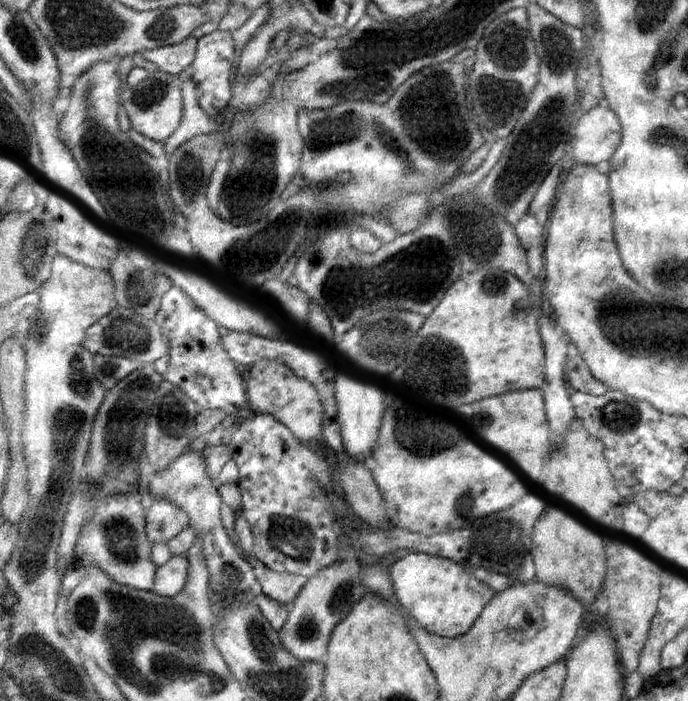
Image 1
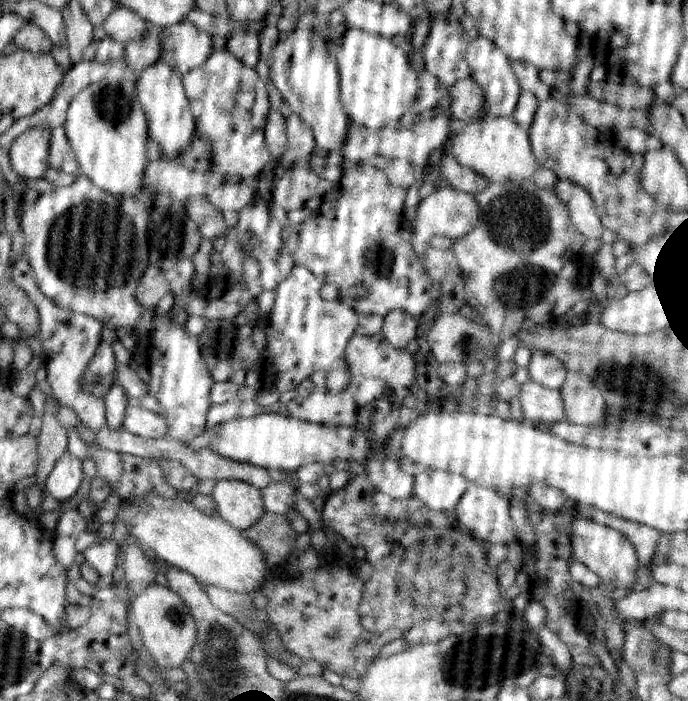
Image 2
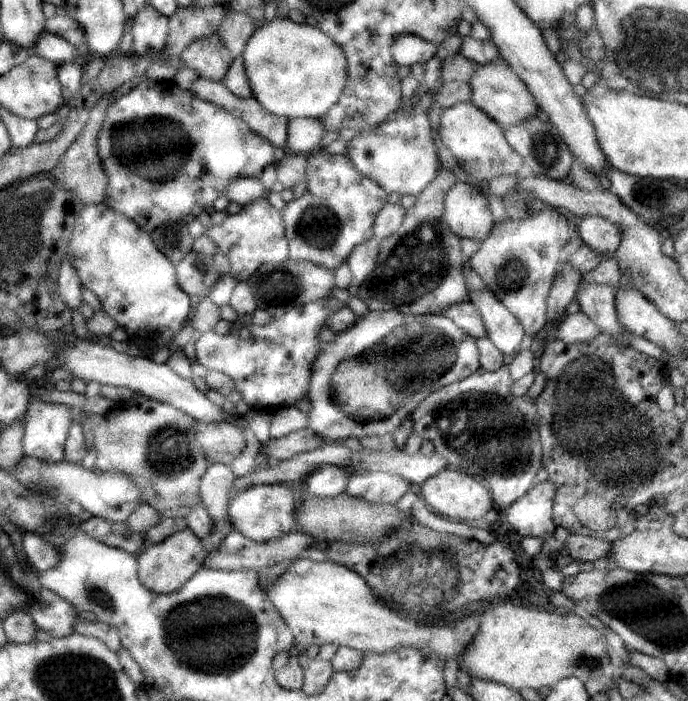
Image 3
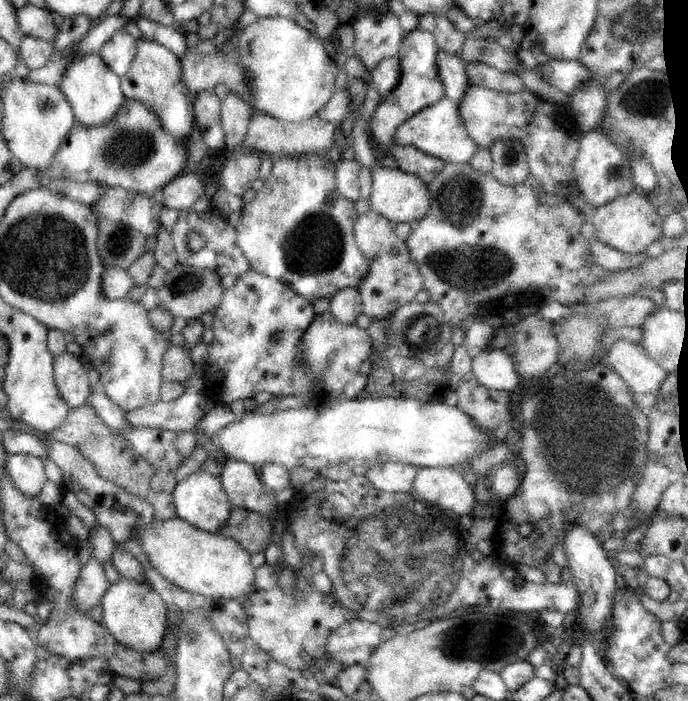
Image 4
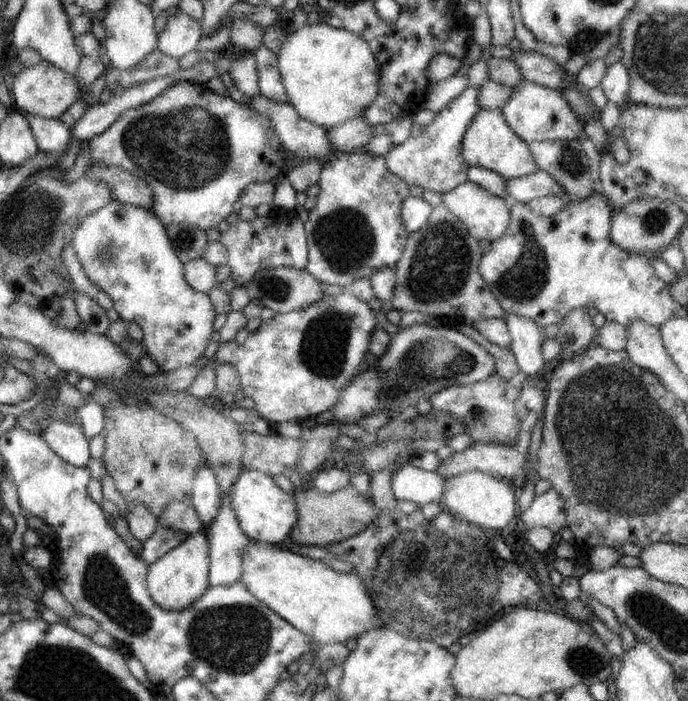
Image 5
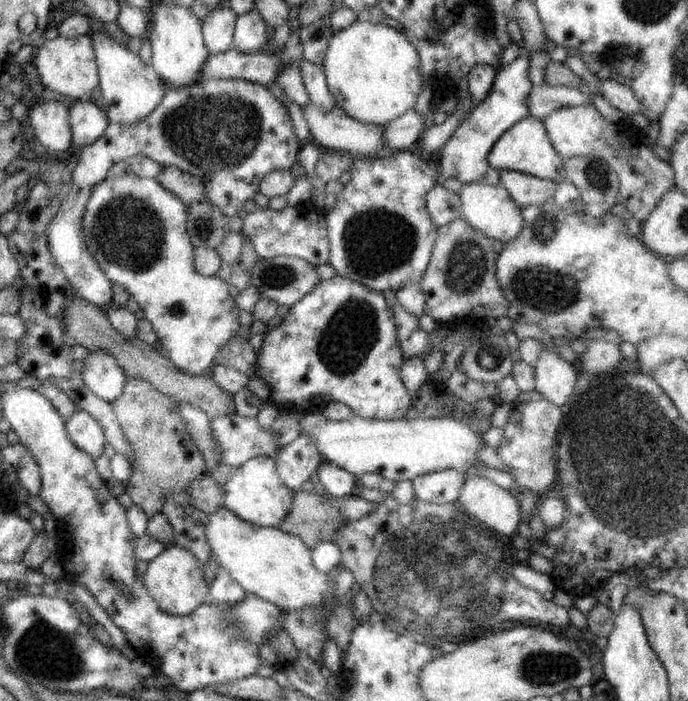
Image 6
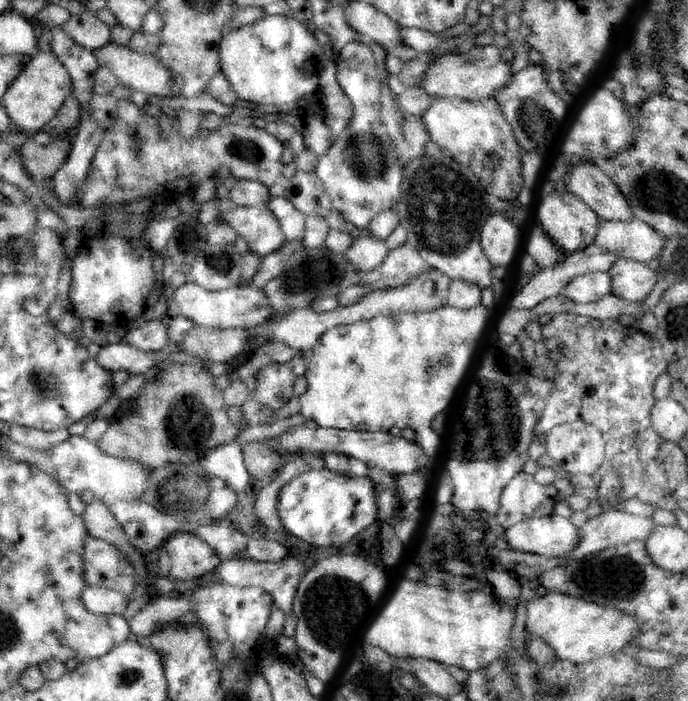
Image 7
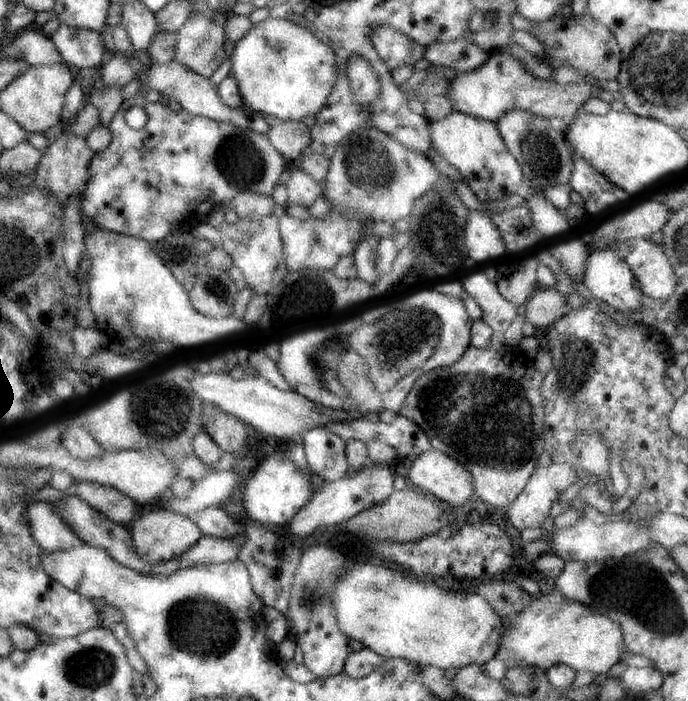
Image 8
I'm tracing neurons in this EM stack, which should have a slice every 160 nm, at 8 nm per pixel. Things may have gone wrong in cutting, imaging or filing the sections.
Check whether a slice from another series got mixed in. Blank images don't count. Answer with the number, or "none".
1

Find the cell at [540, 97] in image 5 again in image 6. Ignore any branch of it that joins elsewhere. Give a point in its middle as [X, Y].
[576, 130]

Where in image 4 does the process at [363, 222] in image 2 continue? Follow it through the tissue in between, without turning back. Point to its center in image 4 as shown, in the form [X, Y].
[300, 229]

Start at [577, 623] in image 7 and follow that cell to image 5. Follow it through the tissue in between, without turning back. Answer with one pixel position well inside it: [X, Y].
[527, 652]

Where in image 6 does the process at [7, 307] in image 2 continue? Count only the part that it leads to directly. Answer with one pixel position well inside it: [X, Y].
[89, 325]

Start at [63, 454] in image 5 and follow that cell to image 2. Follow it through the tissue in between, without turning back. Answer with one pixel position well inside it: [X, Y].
[68, 475]

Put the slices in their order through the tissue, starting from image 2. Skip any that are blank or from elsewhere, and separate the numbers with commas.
2, 4, 6, 5, 3, 8, 7

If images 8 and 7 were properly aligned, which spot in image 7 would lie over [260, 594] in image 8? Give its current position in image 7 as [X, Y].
[281, 609]

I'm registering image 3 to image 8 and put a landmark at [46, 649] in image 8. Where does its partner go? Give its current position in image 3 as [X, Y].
[50, 659]

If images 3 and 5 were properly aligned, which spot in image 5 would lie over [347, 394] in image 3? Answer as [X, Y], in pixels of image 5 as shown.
[361, 396]

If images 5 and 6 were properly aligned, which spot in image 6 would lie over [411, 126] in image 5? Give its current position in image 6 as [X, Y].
[436, 124]

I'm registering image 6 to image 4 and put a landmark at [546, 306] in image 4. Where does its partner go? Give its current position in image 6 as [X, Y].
[620, 341]

